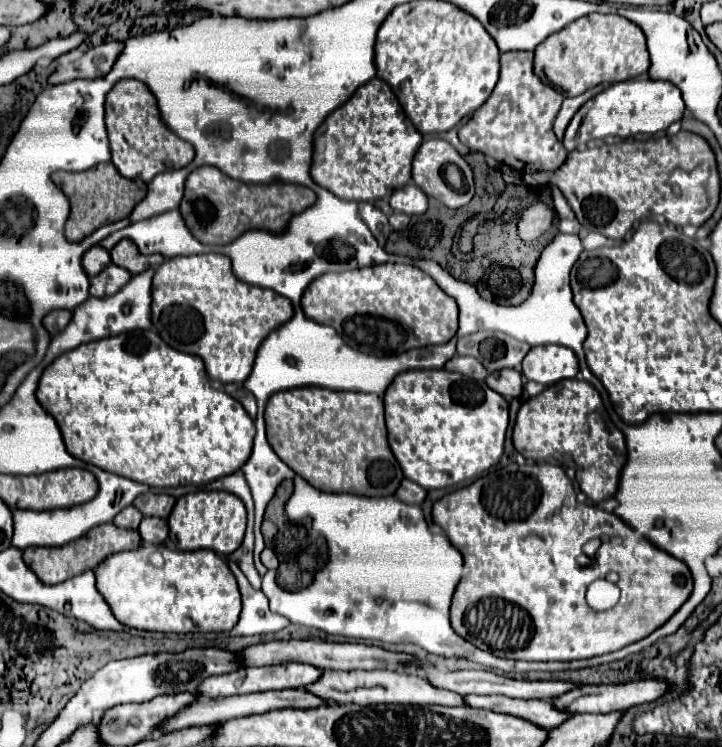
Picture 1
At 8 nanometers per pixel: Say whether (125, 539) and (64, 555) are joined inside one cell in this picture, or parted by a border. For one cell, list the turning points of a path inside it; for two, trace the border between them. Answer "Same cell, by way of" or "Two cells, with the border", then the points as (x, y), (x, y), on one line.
Same cell, by way of (94, 541)

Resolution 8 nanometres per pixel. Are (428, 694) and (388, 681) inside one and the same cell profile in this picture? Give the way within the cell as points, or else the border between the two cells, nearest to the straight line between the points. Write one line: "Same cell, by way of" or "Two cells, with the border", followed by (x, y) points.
Same cell, by way of (408, 690)

